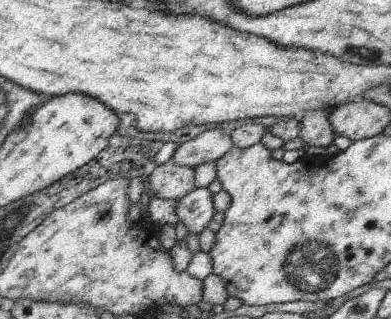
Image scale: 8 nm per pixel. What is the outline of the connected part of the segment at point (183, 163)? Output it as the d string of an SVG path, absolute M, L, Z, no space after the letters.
M221 128L210 129L200 133L184 145L179 145L172 159L180 167L195 169L202 163L220 159L232 148L230 131Z

